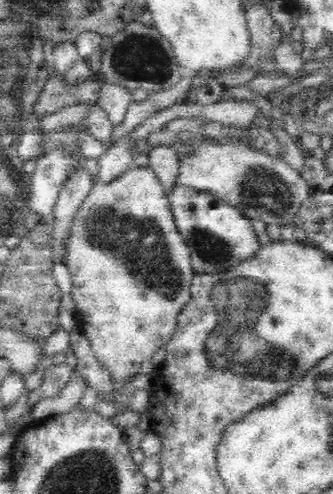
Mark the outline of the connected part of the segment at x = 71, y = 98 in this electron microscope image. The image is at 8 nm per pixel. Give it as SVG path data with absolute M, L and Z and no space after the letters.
M50 76L45 80L37 100L33 102L33 112L39 117L54 113L64 106L81 104L83 100L96 100L99 79L95 76L88 78L80 85L72 85L57 76Z

